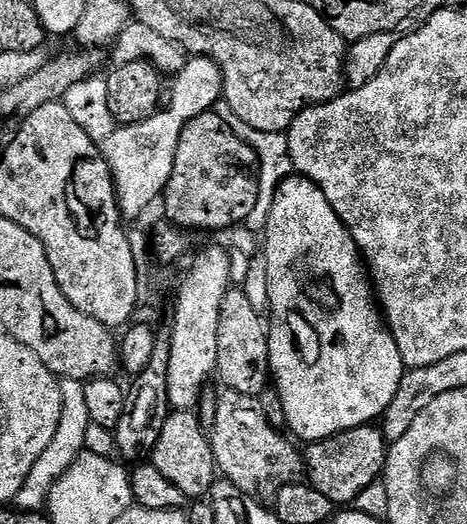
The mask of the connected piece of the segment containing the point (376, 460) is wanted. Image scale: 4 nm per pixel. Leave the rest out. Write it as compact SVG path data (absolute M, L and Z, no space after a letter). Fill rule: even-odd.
M367 425L336 433L327 439L317 439L304 451L304 475L328 501L336 505L350 505L368 485L379 482L386 469L386 438L377 426ZM346 503L346 504L342 504Z

